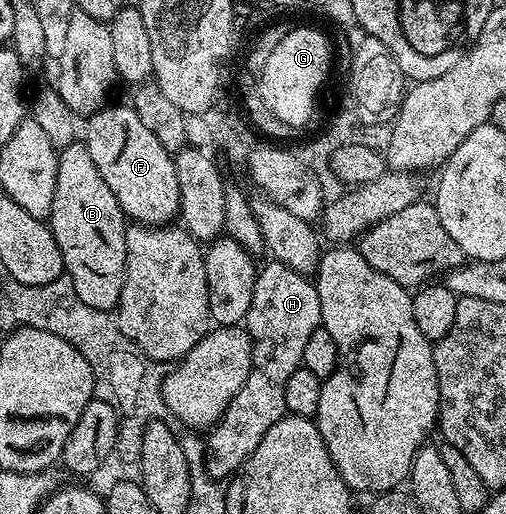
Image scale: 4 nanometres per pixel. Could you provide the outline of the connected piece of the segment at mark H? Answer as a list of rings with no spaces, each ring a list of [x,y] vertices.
[[[275,259],[268,263],[260,265],[255,278],[255,294],[251,294],[251,310],[247,310],[243,321],[245,331],[253,340],[253,369],[247,374],[247,382],[239,386],[239,394],[231,398],[219,422],[207,432],[208,459],[204,465],[209,476],[217,482],[240,473],[251,454],[255,454],[255,446],[263,442],[263,434],[287,415],[283,398],[287,378],[302,367],[307,338],[321,327],[316,283]]]

